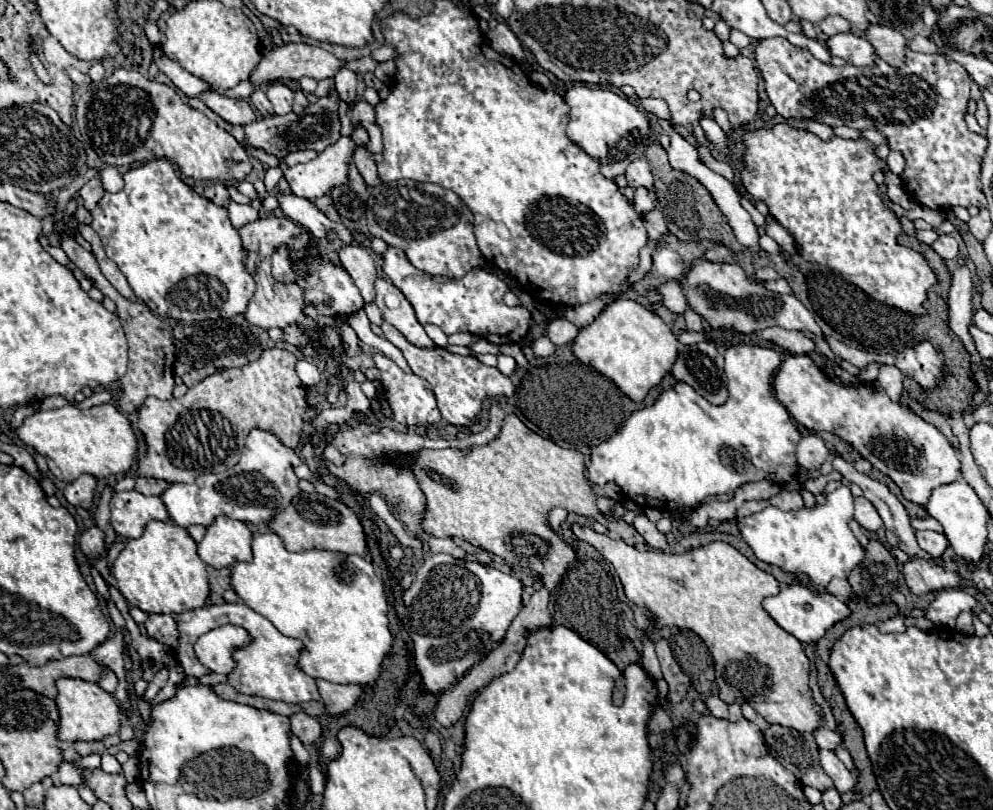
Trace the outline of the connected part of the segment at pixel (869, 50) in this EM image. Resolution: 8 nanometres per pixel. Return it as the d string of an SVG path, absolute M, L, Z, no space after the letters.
M835 33L835 35L829 35L825 39L825 47L829 51L831 57L841 57L845 59L847 63L851 65L873 65L877 55L873 51L873 47L863 39L863 37L857 37L853 33Z

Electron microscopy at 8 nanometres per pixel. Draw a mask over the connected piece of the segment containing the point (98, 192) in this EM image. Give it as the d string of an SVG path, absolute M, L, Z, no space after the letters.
M93 177L93 179L89 179L89 181L79 189L79 193L81 193L83 201L85 201L85 209L87 209L87 211L93 211L95 205L99 203L99 199L103 197L105 189L101 187L101 181L97 181L97 177Z

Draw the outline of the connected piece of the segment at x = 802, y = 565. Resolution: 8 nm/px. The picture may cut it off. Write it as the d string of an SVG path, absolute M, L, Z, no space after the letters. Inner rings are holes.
M839 486L835 491L826 494L825 504L818 504L809 509L767 509L743 517L737 523L741 539L753 549L757 559L777 565L789 573L803 571L817 587L827 587L833 577L847 579L853 567L863 561L863 547L849 529L849 521L853 519L854 497L847 486ZM767 509L773 513L767 513Z

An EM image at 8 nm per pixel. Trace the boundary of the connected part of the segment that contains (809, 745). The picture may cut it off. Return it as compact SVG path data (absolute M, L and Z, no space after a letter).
M763 723L761 727L763 741L771 753L787 771L791 771L803 785L815 789L831 789L833 781L825 775L819 765L817 743L811 733L799 733L783 725Z

